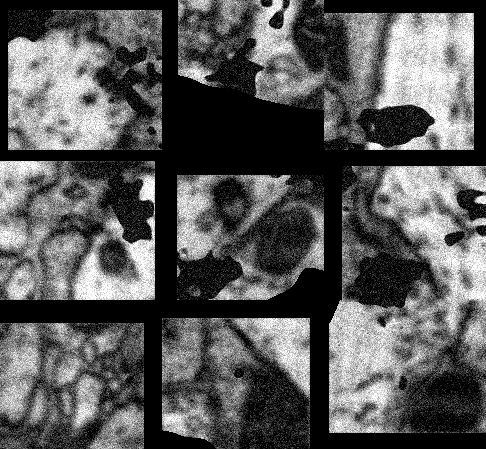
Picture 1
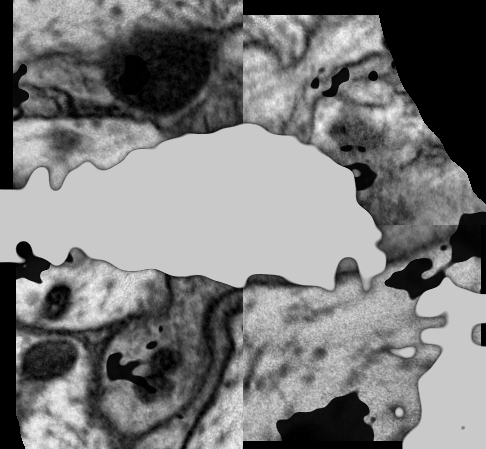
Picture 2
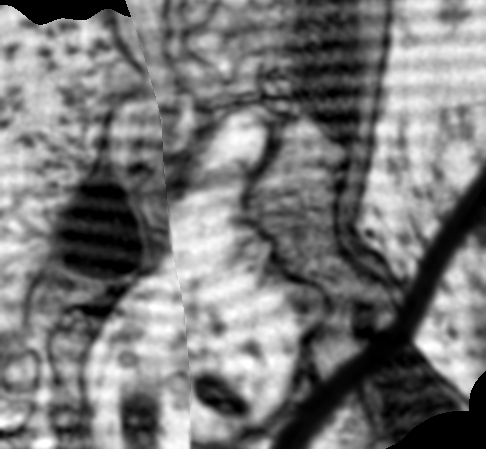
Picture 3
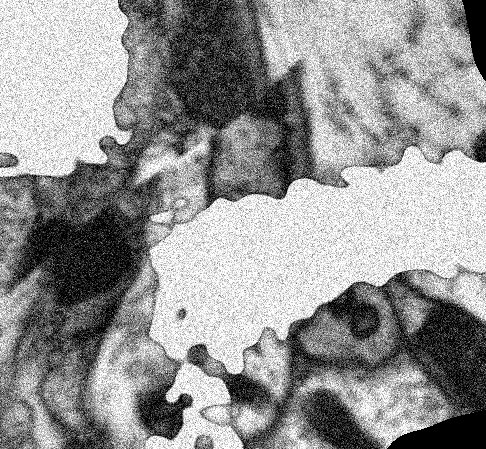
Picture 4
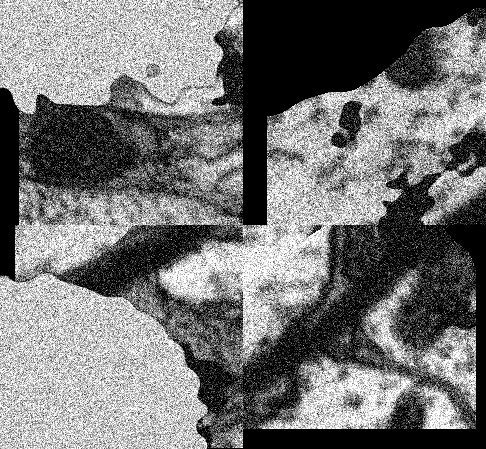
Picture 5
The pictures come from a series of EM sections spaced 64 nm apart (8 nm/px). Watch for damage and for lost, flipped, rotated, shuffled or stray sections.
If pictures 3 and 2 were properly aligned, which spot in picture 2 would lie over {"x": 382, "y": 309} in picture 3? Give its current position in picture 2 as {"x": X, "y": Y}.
{"x": 191, "y": 374}

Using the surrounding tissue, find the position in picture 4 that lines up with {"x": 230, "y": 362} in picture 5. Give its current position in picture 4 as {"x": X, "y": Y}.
{"x": 86, "y": 204}

